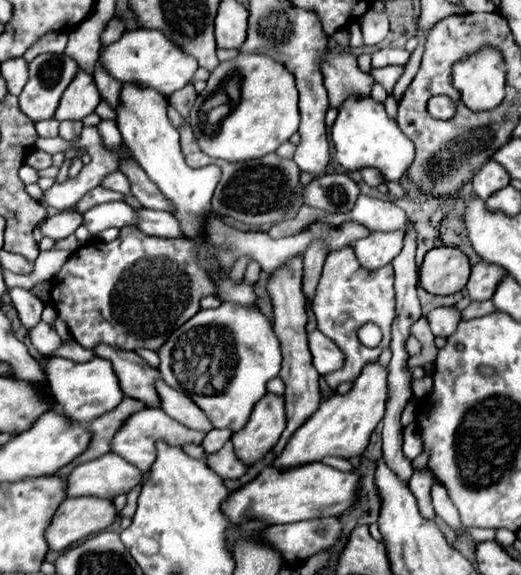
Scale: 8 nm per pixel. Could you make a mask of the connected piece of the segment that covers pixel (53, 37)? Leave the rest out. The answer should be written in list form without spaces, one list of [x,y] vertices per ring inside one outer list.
[[[49,32],[47,36],[43,36],[43,40],[37,40],[37,44],[33,44],[25,54],[23,58],[27,62],[31,62],[35,56],[43,54],[43,52],[63,52],[65,50],[65,32]]]

